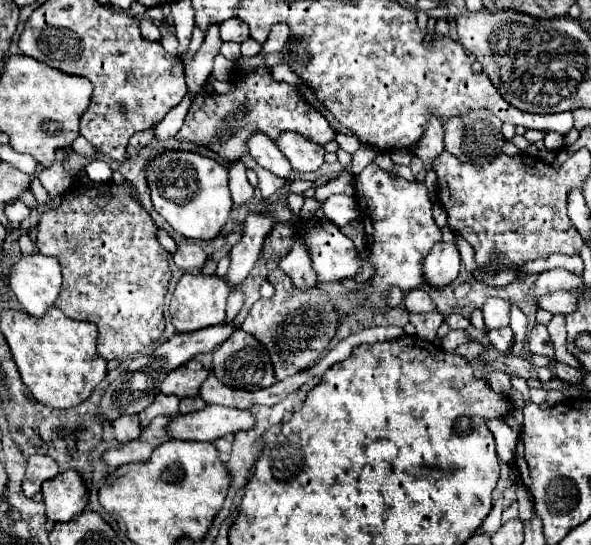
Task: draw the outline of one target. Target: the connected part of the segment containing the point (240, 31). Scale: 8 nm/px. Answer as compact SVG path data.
M232 17L220 23L220 35L222 35L222 41L232 41L232 43L242 43L250 37L248 25L238 17Z

